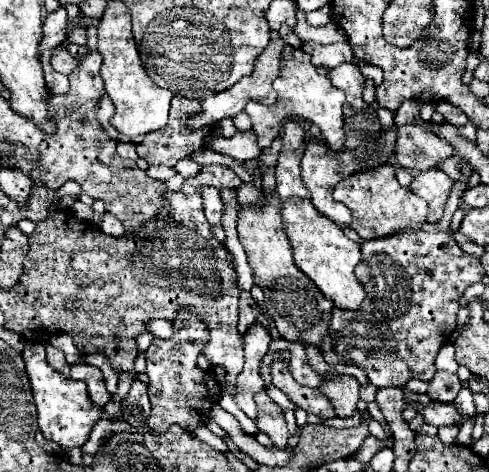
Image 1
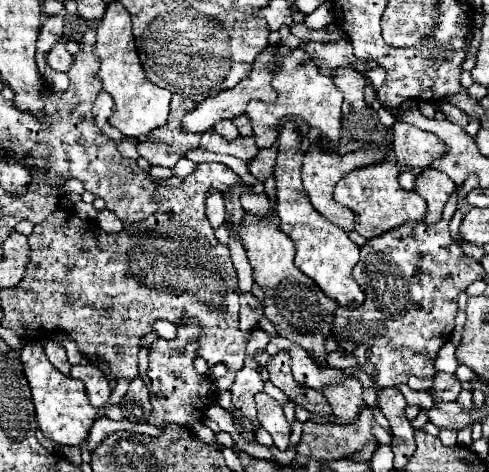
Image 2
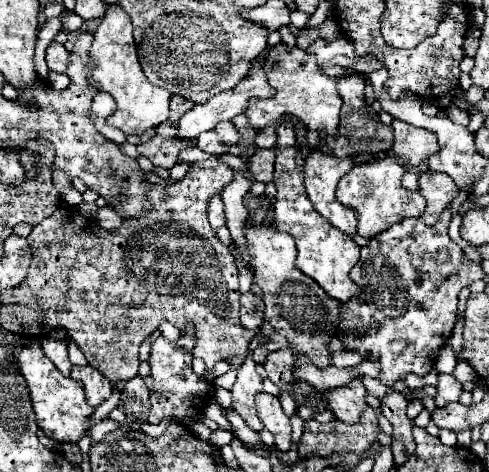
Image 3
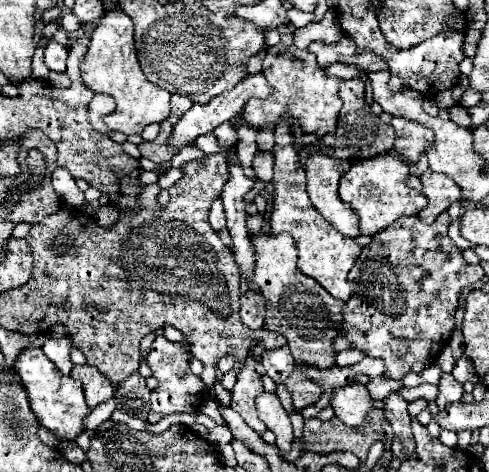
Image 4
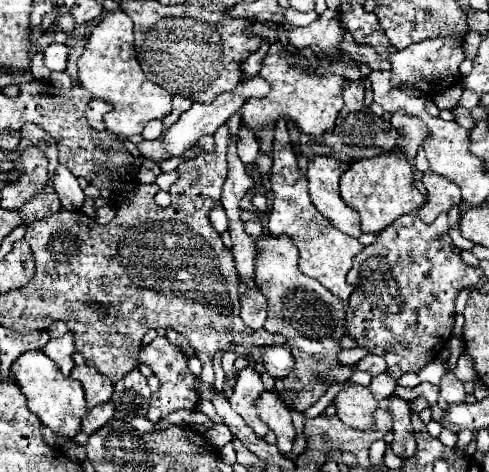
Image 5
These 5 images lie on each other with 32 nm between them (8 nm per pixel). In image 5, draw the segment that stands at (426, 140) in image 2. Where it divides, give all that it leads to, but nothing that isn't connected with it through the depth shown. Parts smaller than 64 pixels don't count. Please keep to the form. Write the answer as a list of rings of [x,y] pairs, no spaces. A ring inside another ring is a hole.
[[[404,110],[394,112],[390,122],[398,130],[396,146],[406,154],[406,158],[412,160],[416,156],[416,150],[422,146],[424,136],[428,136],[426,124],[420,118],[406,114]]]

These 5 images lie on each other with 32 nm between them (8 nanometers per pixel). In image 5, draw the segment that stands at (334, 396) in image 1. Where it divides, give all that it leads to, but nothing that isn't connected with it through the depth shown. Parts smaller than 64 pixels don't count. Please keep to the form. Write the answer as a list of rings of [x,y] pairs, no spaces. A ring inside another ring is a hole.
[[[350,386],[344,388],[336,398],[336,414],[338,418],[352,428],[358,430],[374,430],[374,412],[376,412],[376,398],[364,386]]]

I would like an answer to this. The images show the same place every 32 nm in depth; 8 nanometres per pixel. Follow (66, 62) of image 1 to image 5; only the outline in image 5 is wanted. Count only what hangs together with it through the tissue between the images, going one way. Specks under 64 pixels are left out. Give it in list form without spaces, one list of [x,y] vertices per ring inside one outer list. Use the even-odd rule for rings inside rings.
[[[52,42],[52,44],[46,48],[44,58],[46,58],[46,68],[48,68],[48,70],[66,70],[68,46],[66,46],[66,44]]]

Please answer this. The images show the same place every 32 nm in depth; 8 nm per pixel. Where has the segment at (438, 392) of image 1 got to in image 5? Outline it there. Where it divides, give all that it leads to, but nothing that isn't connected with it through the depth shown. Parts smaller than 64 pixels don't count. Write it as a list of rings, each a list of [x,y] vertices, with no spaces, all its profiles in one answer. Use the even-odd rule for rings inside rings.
[[[448,372],[442,378],[442,382],[440,382],[440,400],[438,400],[438,406],[442,410],[446,410],[454,402],[464,402],[464,398],[466,398],[466,390],[464,390],[462,382],[452,372]]]

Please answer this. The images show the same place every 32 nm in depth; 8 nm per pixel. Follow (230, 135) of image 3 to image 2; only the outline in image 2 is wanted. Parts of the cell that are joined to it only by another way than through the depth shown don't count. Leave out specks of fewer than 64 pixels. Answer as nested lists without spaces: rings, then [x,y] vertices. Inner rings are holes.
[[[224,120],[224,122],[216,124],[214,130],[216,130],[224,140],[228,140],[228,142],[232,142],[232,140],[236,140],[236,138],[240,136],[240,132],[238,132],[238,128],[232,124],[232,120]]]

